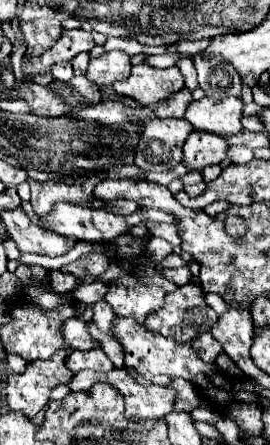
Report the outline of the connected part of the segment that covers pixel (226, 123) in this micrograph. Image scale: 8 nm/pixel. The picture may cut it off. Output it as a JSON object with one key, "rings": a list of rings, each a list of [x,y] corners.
{"rings":[[[205,96],[201,100],[193,100],[187,106],[183,118],[189,120],[197,130],[235,136],[243,130],[243,102],[239,98],[213,100]]]}

